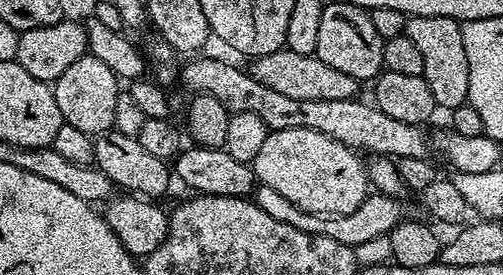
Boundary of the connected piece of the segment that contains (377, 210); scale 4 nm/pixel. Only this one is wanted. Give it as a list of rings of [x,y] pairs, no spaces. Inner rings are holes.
[[[258,185],[255,190],[255,201],[267,216],[272,216],[275,220],[283,220],[283,224],[291,224],[291,228],[299,228],[299,232],[307,232],[311,236],[327,236],[327,240],[339,240],[339,244],[347,244],[354,247],[363,244],[366,240],[371,240],[374,236],[390,234],[398,224],[403,221],[401,214],[401,202],[396,198],[386,194],[371,192],[355,208],[355,212],[346,214],[312,214],[287,200],[287,196],[282,196],[280,192],[275,192],[275,188],[267,188]]]

